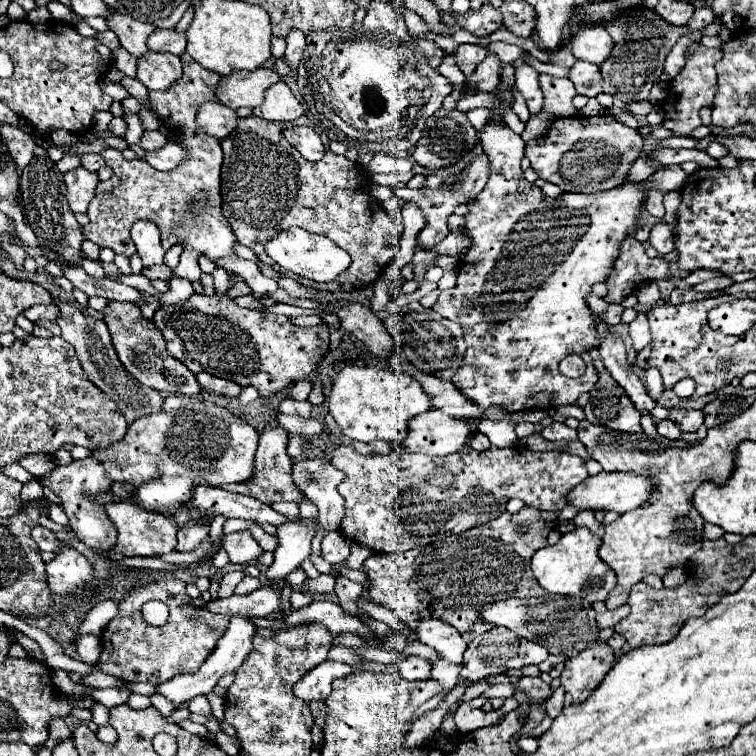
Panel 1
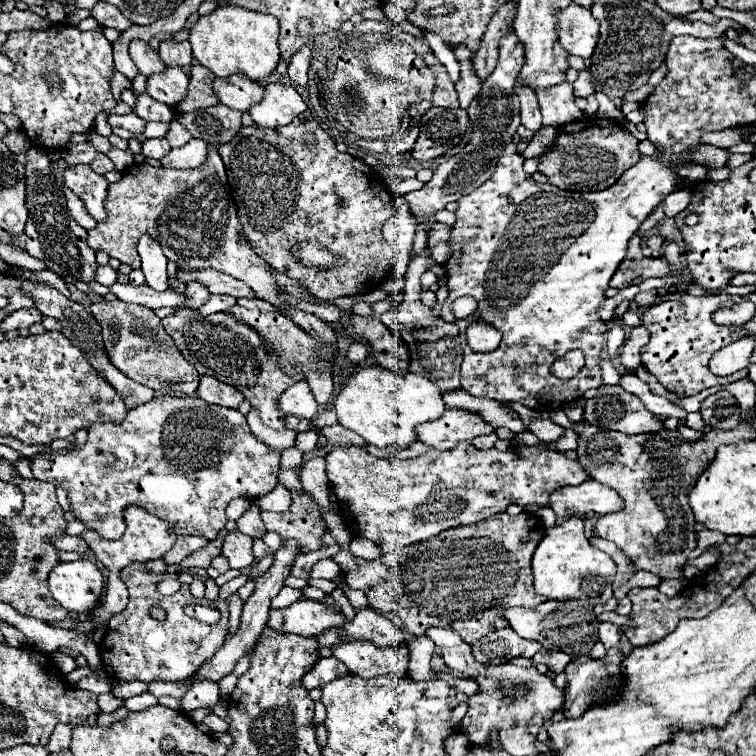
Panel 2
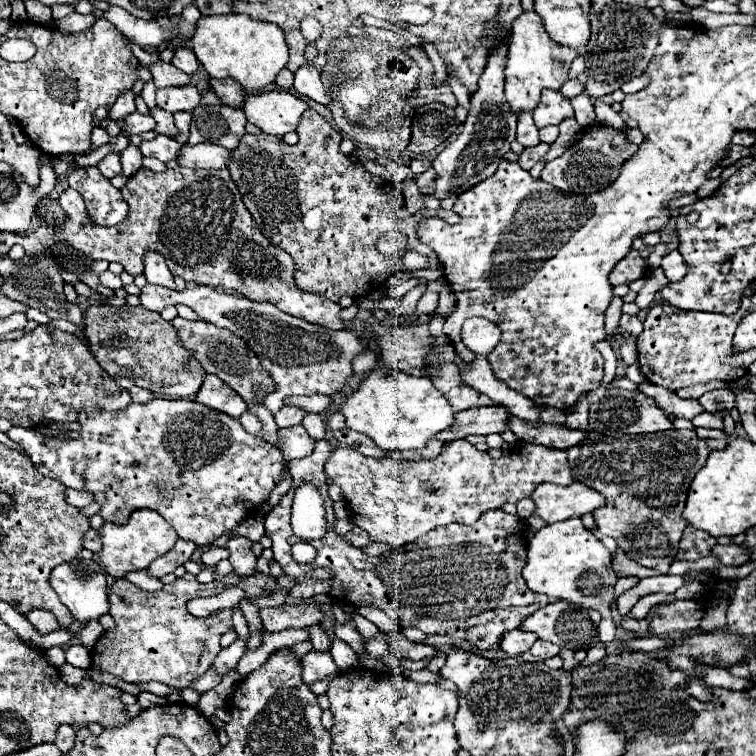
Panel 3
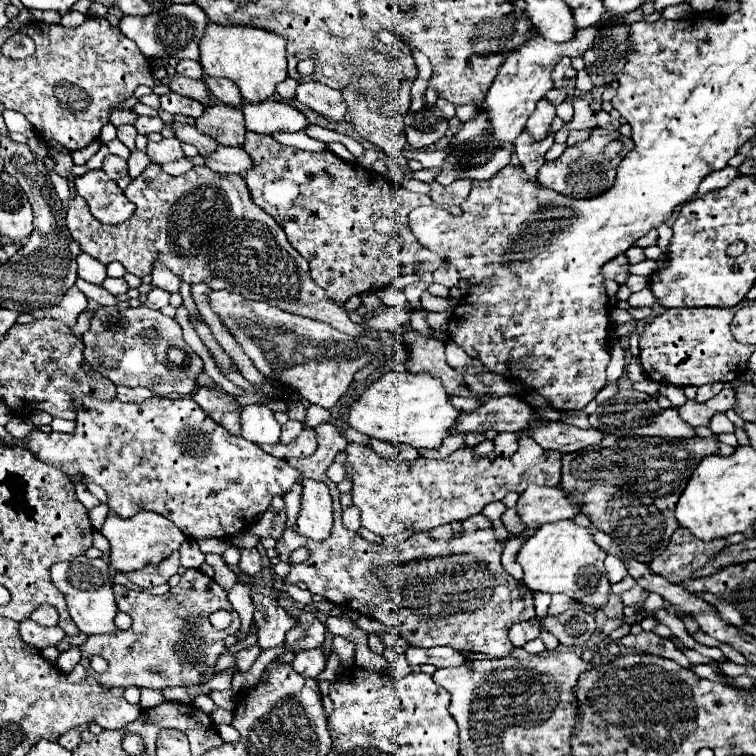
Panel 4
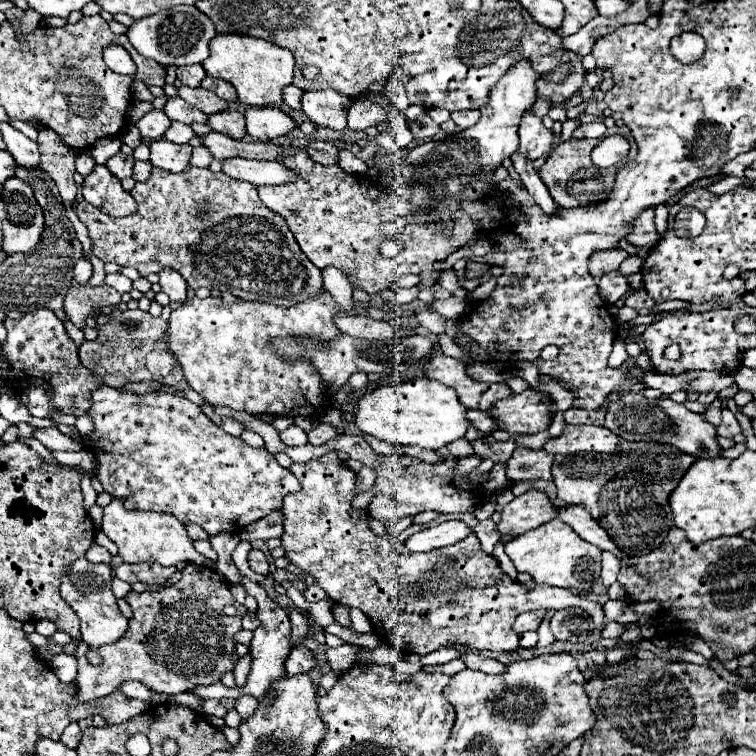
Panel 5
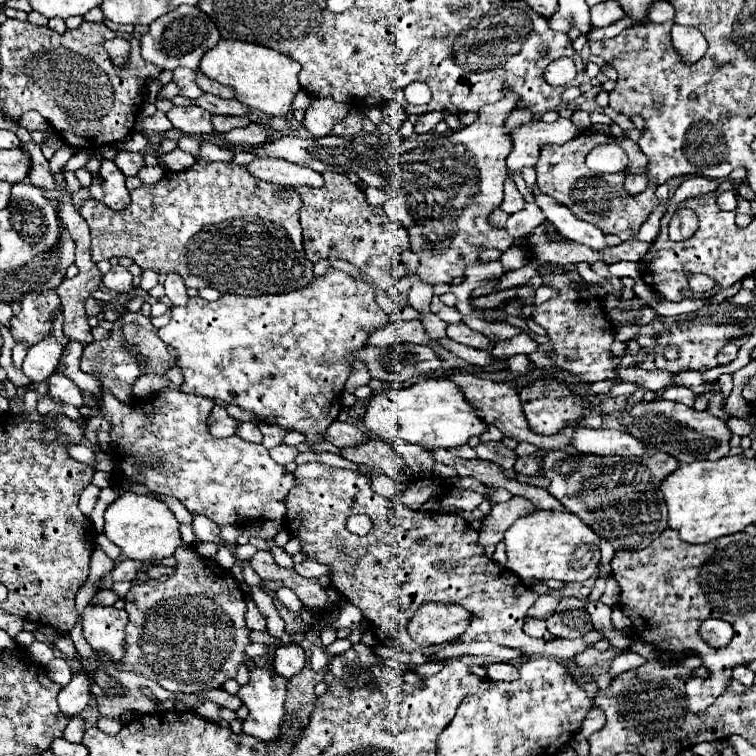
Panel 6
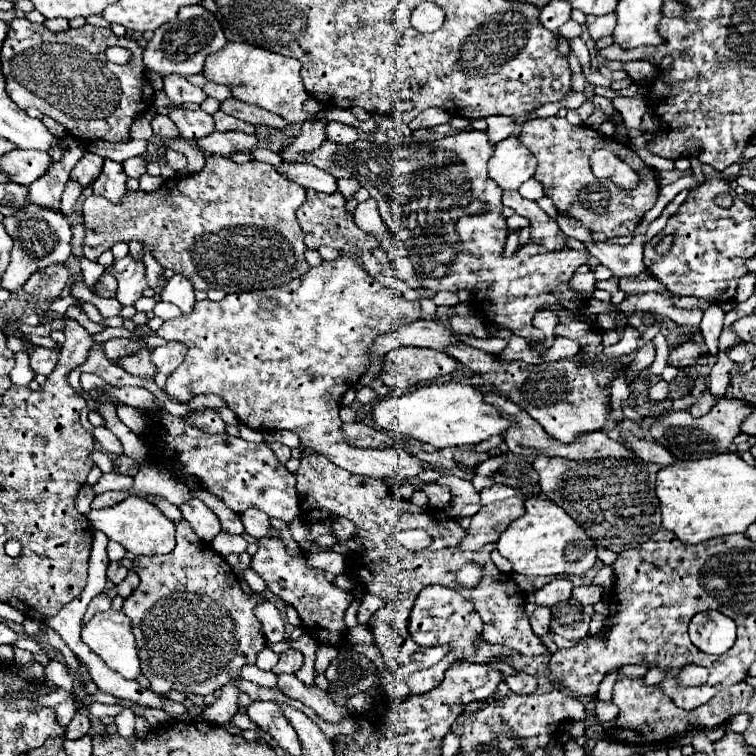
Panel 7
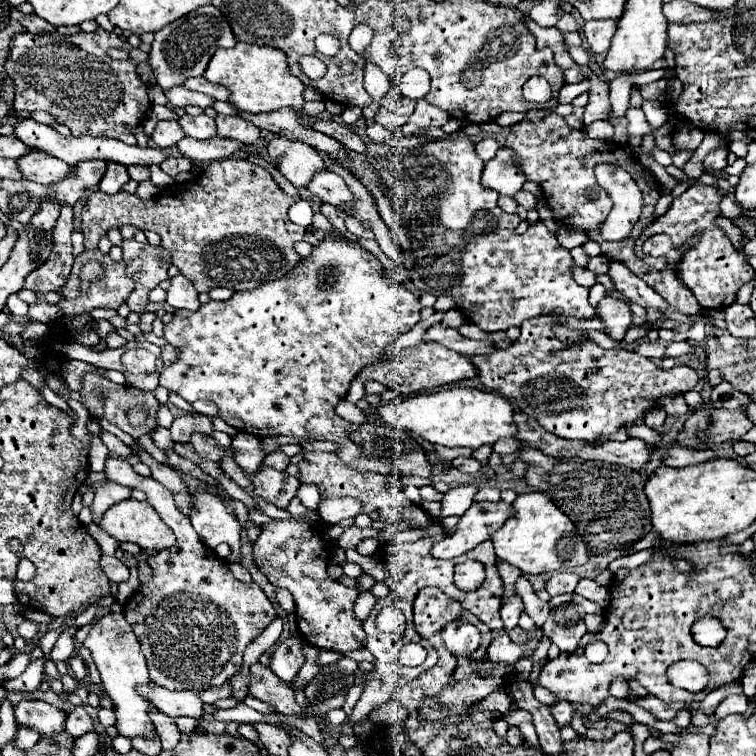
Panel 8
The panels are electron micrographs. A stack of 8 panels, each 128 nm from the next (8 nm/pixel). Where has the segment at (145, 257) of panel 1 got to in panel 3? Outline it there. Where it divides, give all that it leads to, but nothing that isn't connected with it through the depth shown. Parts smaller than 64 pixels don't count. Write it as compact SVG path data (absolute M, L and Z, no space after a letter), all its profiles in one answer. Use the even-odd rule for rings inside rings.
M148 252L148 256L144 258L144 266L146 266L144 276L150 284L160 284L160 286L166 286L166 288L172 288L172 290L176 288L174 276L166 266L164 256L160 256L158 252Z

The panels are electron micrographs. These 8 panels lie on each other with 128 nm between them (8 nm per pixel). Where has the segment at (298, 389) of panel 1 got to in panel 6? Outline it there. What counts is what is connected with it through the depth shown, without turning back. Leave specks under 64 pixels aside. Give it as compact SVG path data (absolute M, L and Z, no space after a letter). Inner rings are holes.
M280 444L280 446L274 446L274 448L270 448L270 456L272 456L272 460L274 462L278 462L278 464L288 464L288 462L294 462L294 458L298 456L298 450L294 448L294 446L284 446L284 444Z

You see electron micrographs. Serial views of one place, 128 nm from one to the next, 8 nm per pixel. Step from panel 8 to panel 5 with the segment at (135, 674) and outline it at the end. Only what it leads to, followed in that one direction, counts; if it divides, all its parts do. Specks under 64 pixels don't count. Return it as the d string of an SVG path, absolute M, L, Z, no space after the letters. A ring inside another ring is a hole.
M80 558L72 564L72 570L62 578L62 596L68 600L72 610L80 618L80 630L82 630L82 640L90 648L100 648L104 644L116 642L128 628L128 618L118 610L116 598L110 588L112 572L108 564L92 564L86 558Z

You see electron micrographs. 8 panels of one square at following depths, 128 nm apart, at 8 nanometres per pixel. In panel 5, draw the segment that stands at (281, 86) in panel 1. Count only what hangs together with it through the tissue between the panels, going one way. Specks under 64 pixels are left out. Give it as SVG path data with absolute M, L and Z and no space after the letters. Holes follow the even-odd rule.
M250 108L246 112L246 134L260 142L272 142L296 124L278 108Z

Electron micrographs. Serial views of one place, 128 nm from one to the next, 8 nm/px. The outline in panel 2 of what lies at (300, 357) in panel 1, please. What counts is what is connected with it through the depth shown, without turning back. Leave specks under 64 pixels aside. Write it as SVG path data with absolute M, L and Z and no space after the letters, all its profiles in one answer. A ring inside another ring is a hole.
M178 308L172 316L164 318L162 324L166 332L174 338L184 358L192 366L196 366L196 370L202 376L204 374L214 376L220 382L230 384L244 394L244 398L252 404L252 410L246 416L250 430L260 440L266 440L266 444L278 448L278 452L294 444L296 432L288 432L288 428L284 428L284 416L278 410L278 396L296 380L292 380L292 376L284 376L284 372L276 368L276 360L272 360L272 352L264 348L256 332L244 328L244 324L236 324L236 320L232 320L232 316L228 314L200 316L188 308ZM252 500L252 506L248 510L248 518L238 518L236 524L238 524L238 530L242 534L248 534L250 538L258 538L258 528L256 528L256 516L258 516L258 504Z

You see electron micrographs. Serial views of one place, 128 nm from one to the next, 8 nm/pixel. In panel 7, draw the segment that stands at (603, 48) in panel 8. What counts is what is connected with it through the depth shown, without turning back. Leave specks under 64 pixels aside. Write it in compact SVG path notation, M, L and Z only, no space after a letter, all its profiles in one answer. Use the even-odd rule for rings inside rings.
M608 14L608 16L586 16L586 28L588 34L594 42L598 42L600 38L612 36L614 28L616 28L616 14Z

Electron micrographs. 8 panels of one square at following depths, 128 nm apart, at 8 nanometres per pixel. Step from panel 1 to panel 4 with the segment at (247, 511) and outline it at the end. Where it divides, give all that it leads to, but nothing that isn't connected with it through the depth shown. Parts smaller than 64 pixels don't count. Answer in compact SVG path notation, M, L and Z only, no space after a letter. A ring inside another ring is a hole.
M332 420L316 426L316 432L320 436L318 450L308 458L290 458L288 464L298 468L304 478L324 482L330 488L334 500L334 530L324 542L300 536L294 530L294 522L300 514L302 486L296 484L292 492L284 494L290 524L276 542L276 550L278 558L290 564L286 582L306 582L312 594L320 594L336 606L346 606L382 622L386 628L398 630L410 646L450 646L458 652L484 652L492 658L508 656L514 646L506 634L514 622L534 618L534 604L530 592L502 568L502 546L496 542L488 518L474 514L462 522L450 522L428 532L412 534L396 548L376 544L376 568L366 568L364 538L344 528L340 492L336 482L326 476L326 470L334 464L336 454L348 440ZM420 542L430 542L432 546L426 548ZM298 548L308 548L310 556L300 564L292 564L290 556Z

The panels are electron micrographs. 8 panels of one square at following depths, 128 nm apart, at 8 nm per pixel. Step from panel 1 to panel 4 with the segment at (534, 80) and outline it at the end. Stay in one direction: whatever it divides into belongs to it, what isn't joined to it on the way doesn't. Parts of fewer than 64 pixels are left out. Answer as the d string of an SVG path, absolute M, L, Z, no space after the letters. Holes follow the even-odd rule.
M522 132L522 134L516 138L516 142L514 142L514 146L516 146L516 156L518 156L520 166L522 166L522 170L526 172L526 176L528 176L530 182L538 184L538 180L536 180L538 170L540 170L540 166L546 162L546 160L544 160L544 154L550 150L552 144L554 144L554 138L536 142L536 140L532 140L532 136L528 136L526 132Z

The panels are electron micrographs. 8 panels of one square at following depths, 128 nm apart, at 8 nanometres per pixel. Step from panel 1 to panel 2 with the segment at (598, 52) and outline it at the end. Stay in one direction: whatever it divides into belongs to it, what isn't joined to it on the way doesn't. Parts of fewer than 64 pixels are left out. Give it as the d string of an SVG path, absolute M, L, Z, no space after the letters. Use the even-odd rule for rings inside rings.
M570 4L566 8L556 10L556 34L560 44L572 54L580 58L590 58L598 40L598 24L592 18L588 8L578 4Z

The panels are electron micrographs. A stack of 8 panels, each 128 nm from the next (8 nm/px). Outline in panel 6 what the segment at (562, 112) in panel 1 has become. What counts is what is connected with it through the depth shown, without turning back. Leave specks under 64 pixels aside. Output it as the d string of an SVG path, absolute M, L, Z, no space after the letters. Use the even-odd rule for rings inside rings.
M558 118L552 124L546 124L542 120L532 120L532 122L522 124L520 128L512 130L510 132L510 136L512 136L512 150L510 150L508 158L506 158L506 168L510 172L508 178L514 180L512 174L520 174L522 168L530 168L530 166L534 166L538 162L538 150L540 150L542 142L562 142L564 144L564 142L572 140L576 134L578 134L578 128L572 124L572 120L566 120L566 118Z

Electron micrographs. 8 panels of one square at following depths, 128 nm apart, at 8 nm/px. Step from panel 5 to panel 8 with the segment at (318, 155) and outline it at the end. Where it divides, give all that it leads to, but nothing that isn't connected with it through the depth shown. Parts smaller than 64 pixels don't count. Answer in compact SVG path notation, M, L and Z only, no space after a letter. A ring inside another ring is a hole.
M446 138L446 140L434 140L426 146L420 146L420 148L404 148L404 150L398 150L390 144L374 144L370 142L368 144L368 152L364 154L356 154L356 152L350 152L350 164L346 164L346 168L350 172L354 172L354 176L368 188L368 192L374 196L376 200L376 206L378 206L378 214L380 218L388 224L390 232L392 232L392 240L402 248L404 252L404 266L408 270L408 276L412 280L412 284L420 290L420 292L430 292L434 296L452 296L456 300L456 310L462 312L462 316L476 324L480 330L484 332L496 332L496 330L508 330L510 326L520 326L524 320L532 318L532 316L538 316L538 314L544 314L544 312L556 312L556 314L562 314L562 316L574 316L574 318L592 318L596 312L594 308L590 306L588 302L588 288L580 286L574 282L572 274L570 274L570 266L572 266L572 256L566 248L562 248L556 240L556 236L546 228L546 224L542 220L531 225L527 231L521 236L518 236L514 230L520 222L520 218L516 214L506 214L498 204L498 194L492 192L492 190L486 190L482 188L480 184L480 176L482 176L482 160L476 156L474 152L474 144L472 140L468 138Z

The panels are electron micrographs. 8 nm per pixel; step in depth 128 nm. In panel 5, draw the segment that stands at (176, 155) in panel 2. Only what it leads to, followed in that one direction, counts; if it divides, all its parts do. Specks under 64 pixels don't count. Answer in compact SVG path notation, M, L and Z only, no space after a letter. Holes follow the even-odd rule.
M246 158L224 160L222 172L228 174L230 178L252 182L254 186L288 184L296 180L296 172L286 168L282 162L262 162L262 160L246 160Z

